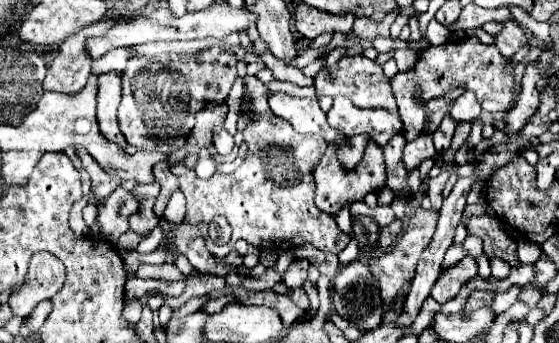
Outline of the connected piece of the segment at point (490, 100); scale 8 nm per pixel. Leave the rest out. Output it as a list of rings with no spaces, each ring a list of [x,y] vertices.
[[[466,38],[466,40],[448,40],[440,46],[430,46],[426,48],[424,52],[418,54],[418,62],[412,70],[408,72],[398,72],[394,78],[392,78],[392,90],[394,90],[394,98],[398,102],[398,112],[400,112],[400,118],[404,122],[404,136],[406,140],[414,140],[420,136],[420,130],[424,126],[424,118],[422,118],[422,108],[416,106],[416,100],[414,100],[414,90],[418,88],[422,92],[422,98],[424,100],[430,100],[434,96],[440,96],[440,94],[448,94],[450,90],[458,88],[458,86],[464,86],[466,90],[472,90],[482,106],[482,110],[486,112],[506,112],[510,110],[516,102],[514,102],[514,76],[512,72],[506,72],[504,66],[506,66],[508,60],[504,60],[504,56],[498,52],[496,46],[486,46],[486,44],[480,44],[478,38]]]

